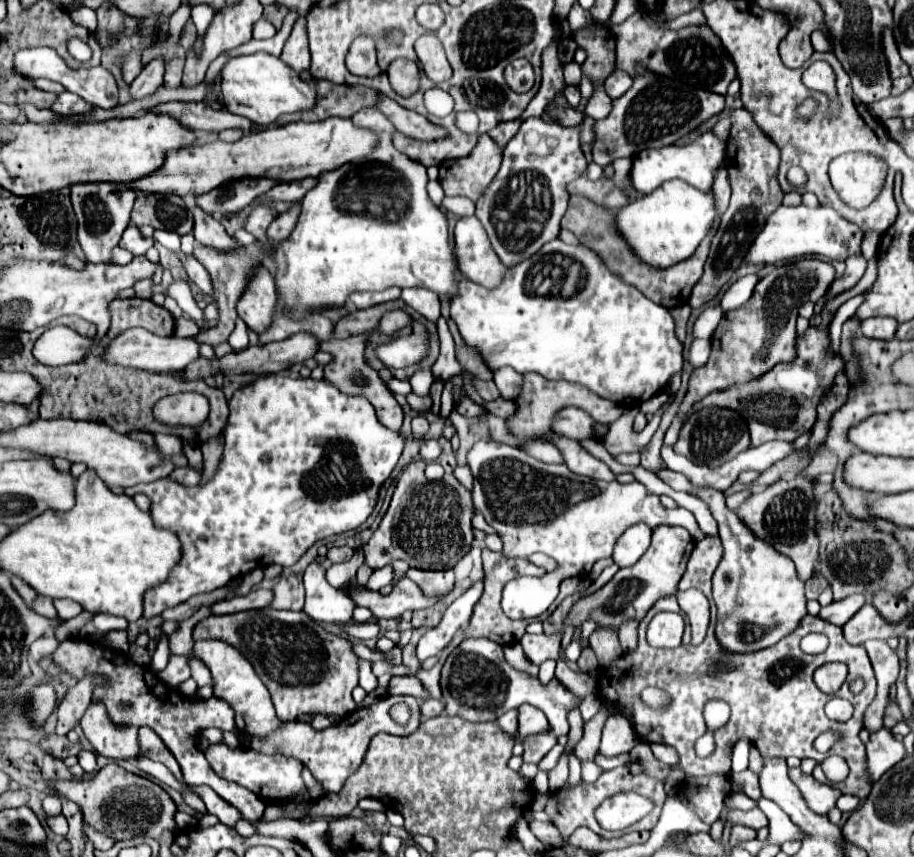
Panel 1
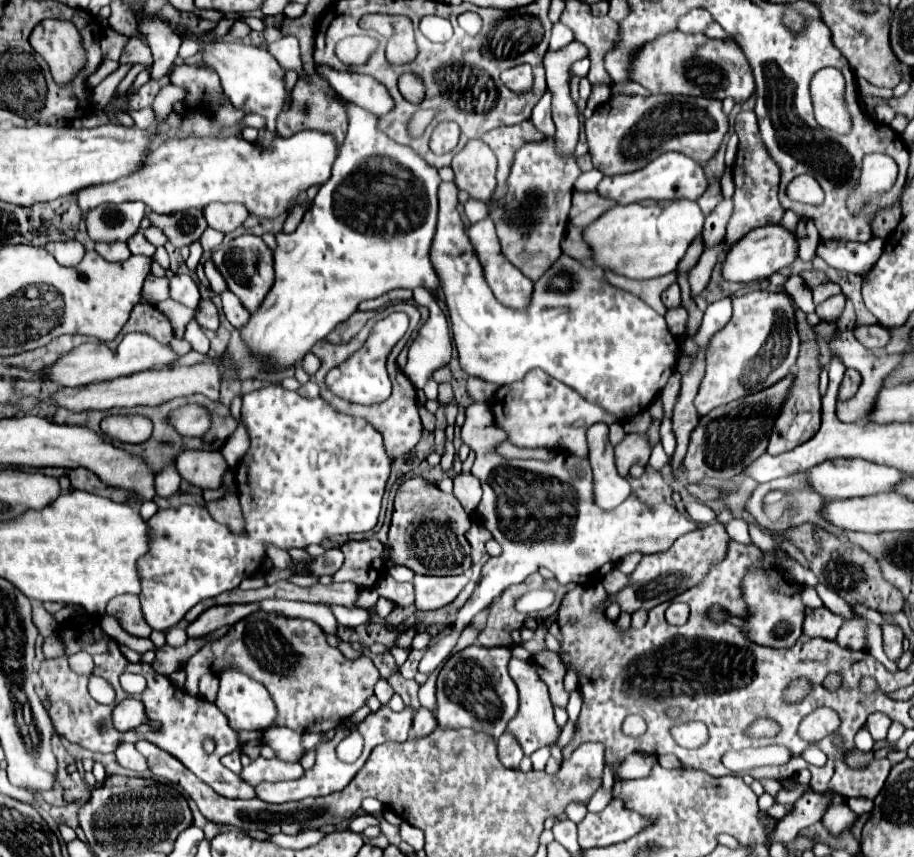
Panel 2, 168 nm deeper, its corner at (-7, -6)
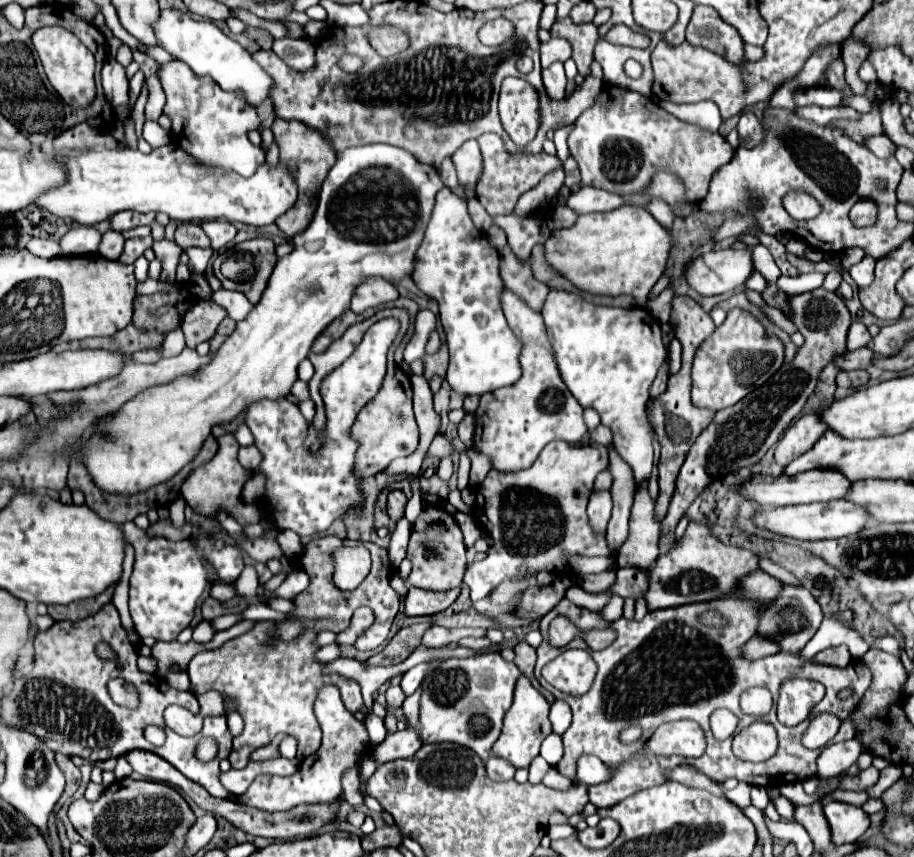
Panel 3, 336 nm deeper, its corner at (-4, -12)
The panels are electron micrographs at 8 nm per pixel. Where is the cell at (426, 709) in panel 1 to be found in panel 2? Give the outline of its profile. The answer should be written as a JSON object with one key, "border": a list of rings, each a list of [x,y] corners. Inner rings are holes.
{"border":[[[419,708],[417,714],[413,716],[411,736],[413,736],[413,738],[425,738],[425,736],[429,736],[435,728],[437,728],[437,720],[435,720],[433,712],[429,712],[427,708]]]}

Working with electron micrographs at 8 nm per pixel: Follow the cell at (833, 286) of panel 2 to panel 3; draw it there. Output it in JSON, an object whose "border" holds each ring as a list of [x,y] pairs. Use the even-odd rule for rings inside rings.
{"border":[[[830,272],[830,274],[826,274],[822,288],[830,290],[830,292],[838,292],[840,282],[842,282],[842,275],[839,272]]]}

